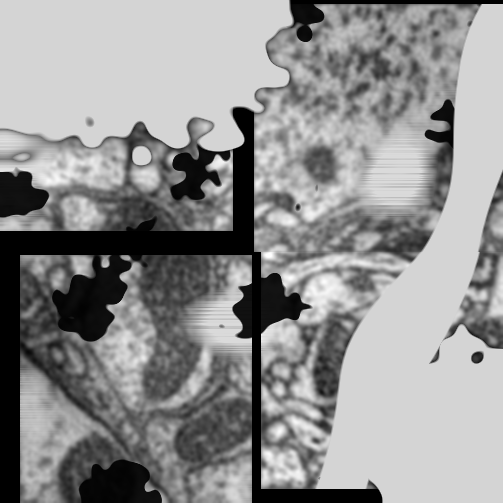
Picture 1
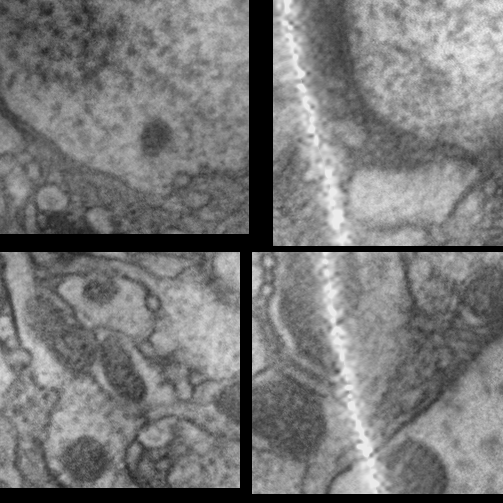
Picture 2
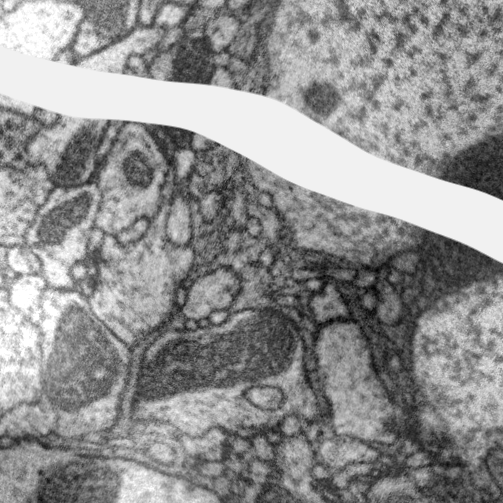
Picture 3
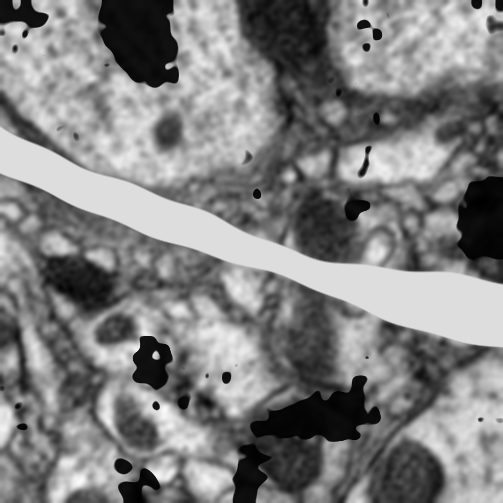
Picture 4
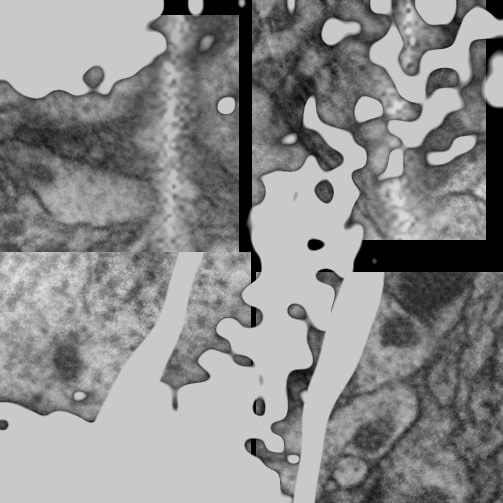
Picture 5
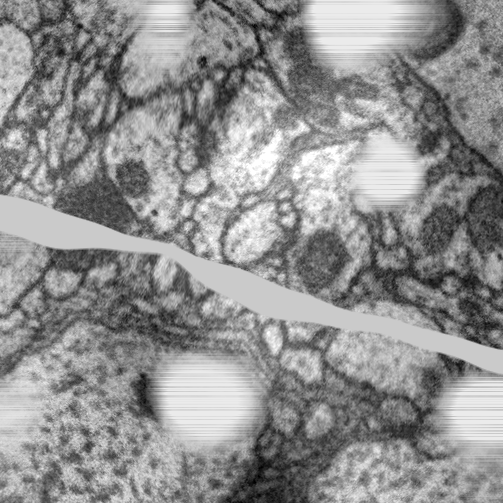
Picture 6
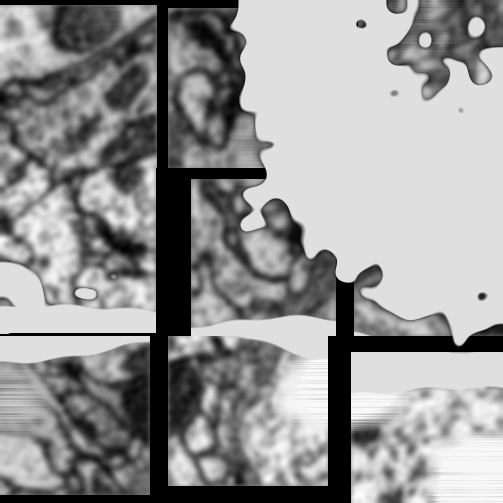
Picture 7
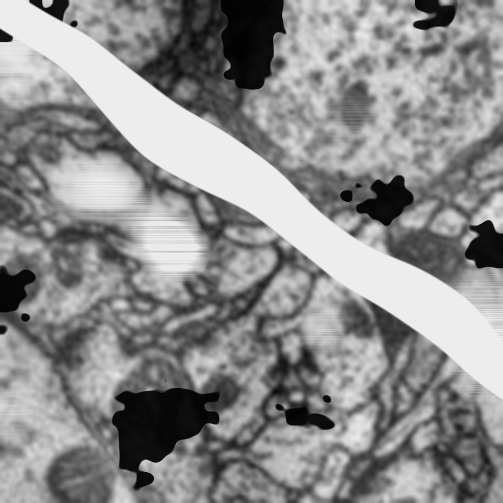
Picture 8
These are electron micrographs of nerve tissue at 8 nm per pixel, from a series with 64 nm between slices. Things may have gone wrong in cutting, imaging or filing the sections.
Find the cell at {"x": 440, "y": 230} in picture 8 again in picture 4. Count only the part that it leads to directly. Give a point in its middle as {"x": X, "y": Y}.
{"x": 53, "y": 244}

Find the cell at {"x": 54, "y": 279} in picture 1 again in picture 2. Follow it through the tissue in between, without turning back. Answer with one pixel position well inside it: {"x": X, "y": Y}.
{"x": 433, "y": 286}

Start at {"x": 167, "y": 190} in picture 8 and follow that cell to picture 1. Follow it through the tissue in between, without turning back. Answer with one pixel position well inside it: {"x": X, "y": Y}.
{"x": 157, "y": 322}

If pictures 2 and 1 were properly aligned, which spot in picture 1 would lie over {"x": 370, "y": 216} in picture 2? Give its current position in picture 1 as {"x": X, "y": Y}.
{"x": 110, "y": 179}

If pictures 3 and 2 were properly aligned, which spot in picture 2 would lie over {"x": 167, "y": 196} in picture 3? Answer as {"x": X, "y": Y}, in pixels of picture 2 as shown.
{"x": 137, "y": 272}

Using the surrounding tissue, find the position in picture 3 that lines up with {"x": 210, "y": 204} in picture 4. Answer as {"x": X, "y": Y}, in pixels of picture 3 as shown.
{"x": 255, "y": 221}

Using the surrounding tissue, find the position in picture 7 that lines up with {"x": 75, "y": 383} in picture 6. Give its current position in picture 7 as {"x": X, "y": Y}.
{"x": 305, "y": 473}

